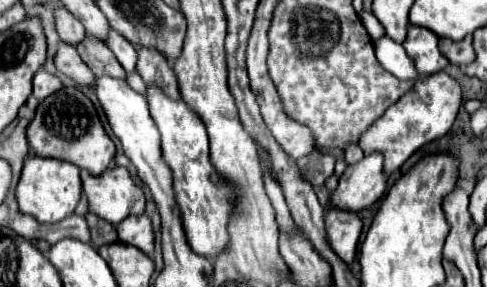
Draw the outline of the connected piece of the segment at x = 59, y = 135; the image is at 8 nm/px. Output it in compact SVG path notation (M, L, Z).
M75 86L61 88L39 104L35 118L27 128L27 140L37 156L71 162L93 176L107 170L115 156L115 144L105 134L93 102Z

